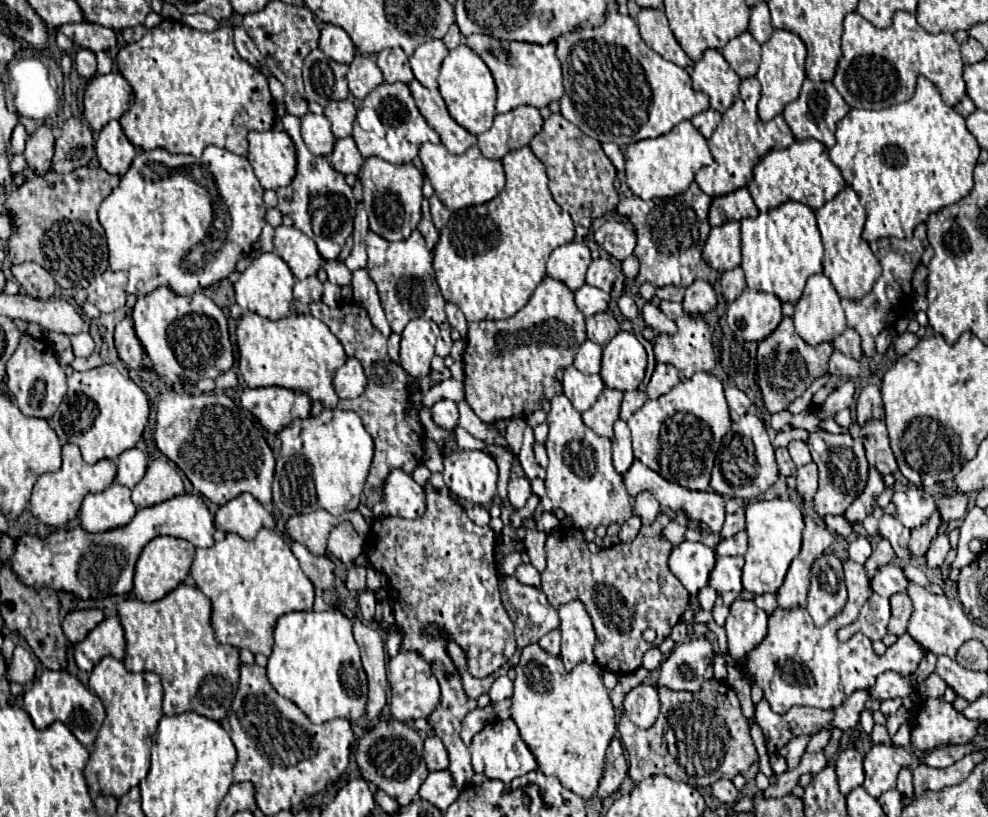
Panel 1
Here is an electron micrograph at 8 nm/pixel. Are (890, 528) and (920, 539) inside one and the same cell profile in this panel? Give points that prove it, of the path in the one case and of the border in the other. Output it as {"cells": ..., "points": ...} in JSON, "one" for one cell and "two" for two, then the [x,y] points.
{"cells":"two","points":[[911,530],[910,540],[908,541],[908,551],[911,557],[911,562]]}

